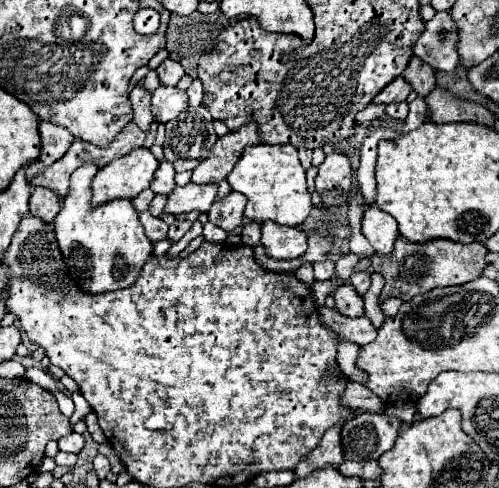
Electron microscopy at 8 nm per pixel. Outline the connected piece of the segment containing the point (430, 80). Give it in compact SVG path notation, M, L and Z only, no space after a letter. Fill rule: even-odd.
M412 58L408 68L404 70L404 78L412 84L418 96L426 96L436 86L436 70L432 66L420 62L420 58Z

